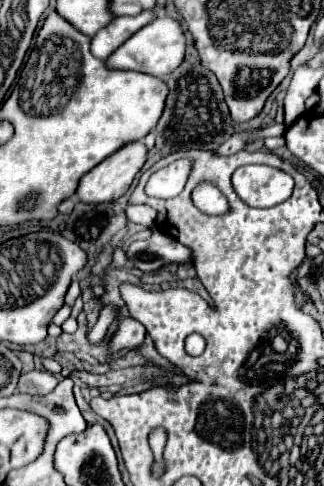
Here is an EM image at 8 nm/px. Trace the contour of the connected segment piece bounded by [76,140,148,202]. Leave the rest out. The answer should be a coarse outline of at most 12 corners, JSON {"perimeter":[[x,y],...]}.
{"perimeter":[[128,142],[82,176],[82,202],[126,194],[148,156]]}

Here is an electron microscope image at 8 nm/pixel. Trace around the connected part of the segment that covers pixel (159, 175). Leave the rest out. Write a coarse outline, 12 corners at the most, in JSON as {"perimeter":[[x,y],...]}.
{"perimeter":[[176,160],[154,172],[146,194],[174,198],[190,172],[188,160]]}

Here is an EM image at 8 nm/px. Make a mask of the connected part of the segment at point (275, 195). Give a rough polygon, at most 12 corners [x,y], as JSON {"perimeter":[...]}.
{"perimeter":[[270,166],[234,172],[248,206],[270,208],[292,194],[294,179]]}

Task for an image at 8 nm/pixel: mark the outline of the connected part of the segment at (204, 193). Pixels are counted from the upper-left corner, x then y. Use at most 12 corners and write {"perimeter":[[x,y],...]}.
{"perimeter":[[210,182],[192,190],[192,202],[206,214],[228,212],[226,198]]}

